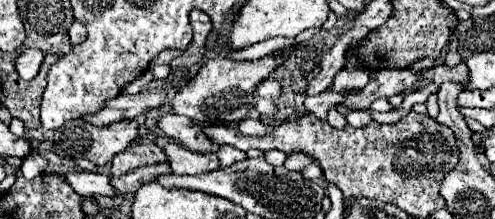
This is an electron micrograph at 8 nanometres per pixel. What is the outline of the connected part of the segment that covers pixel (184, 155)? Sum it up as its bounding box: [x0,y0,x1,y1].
[162,141,220,175]

